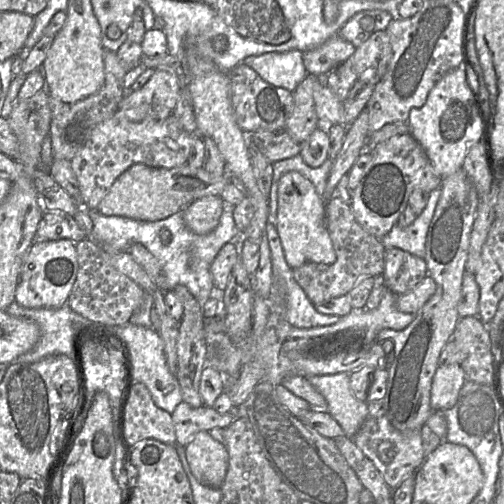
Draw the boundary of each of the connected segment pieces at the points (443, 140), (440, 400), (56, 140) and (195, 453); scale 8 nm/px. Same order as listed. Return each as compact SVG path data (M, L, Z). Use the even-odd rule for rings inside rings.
M466 64L461 65L444 75L430 91L426 103L420 108L413 108L408 118L411 134L425 151L435 172L445 178L462 168L463 161L473 146L480 141L484 133L484 120L476 103L471 84L473 74L468 72Z
M439 365L432 379L430 392L432 411L445 411L452 408L465 381L465 372L460 365Z
M105 50L103 59L105 79L102 87L96 93L82 100L75 103L65 103L51 95L47 84L44 86L51 110L50 136L54 159L70 162L84 145L88 133L96 125L116 113L119 103L126 94L123 81L129 68L118 58L116 52Z
M201 431L185 446L185 455L192 475L201 485L221 488L229 465L225 445Z

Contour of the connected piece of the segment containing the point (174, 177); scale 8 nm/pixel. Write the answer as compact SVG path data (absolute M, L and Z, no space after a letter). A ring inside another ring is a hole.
M188 163L178 167L150 167L134 164L121 174L99 203L97 210L105 216L120 216L141 221L156 221L182 212L191 202L213 195L220 195L231 176L215 176L204 167L194 168Z

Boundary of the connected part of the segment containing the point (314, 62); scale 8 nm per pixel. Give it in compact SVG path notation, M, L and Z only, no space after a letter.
M339 35L333 36L321 46L303 53L303 63L308 74L326 76L329 72L347 61L356 47Z

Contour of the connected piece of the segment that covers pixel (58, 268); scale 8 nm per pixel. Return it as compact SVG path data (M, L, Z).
M68 239L33 243L23 258L14 301L30 309L59 308L67 303L77 271L76 243Z

